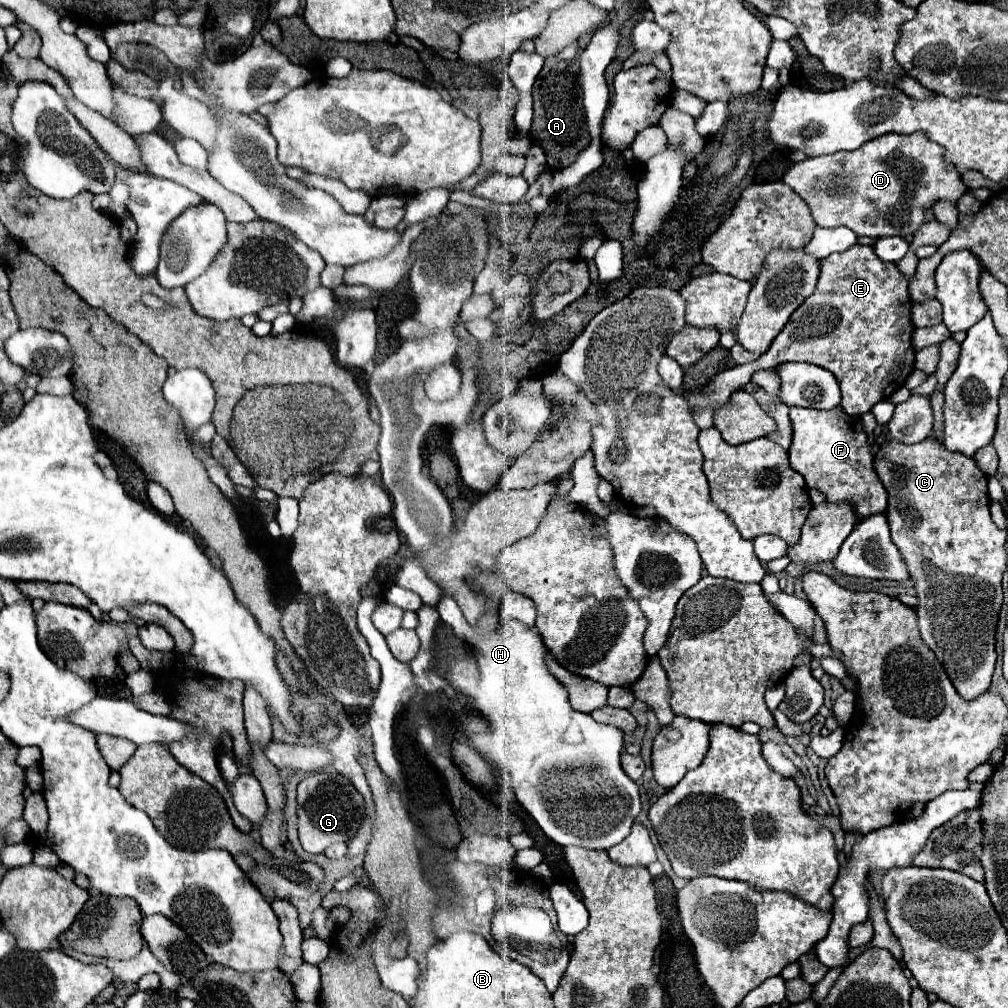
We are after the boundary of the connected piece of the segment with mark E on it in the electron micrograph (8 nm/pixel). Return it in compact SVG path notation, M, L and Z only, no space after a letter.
M854 245L844 253L832 253L822 259L814 295L794 311L770 349L754 363L736 365L734 371L720 371L712 383L708 383L708 393L698 391L690 397L694 423L700 429L714 427L714 411L724 407L730 397L746 385L746 379L750 379L754 371L770 369L786 361L804 361L832 371L840 381L842 409L848 415L868 413L878 401L898 391L914 371L914 325L910 307L908 281L894 263L878 259L872 247Z

